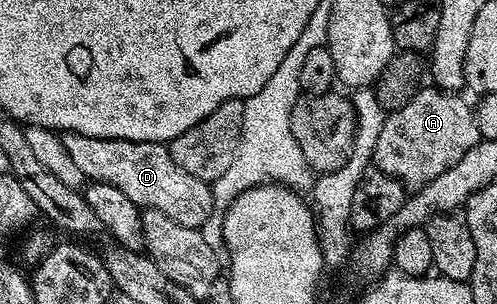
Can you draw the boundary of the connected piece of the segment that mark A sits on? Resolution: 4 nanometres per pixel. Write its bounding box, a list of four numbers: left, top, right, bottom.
[371,87,481,191]

